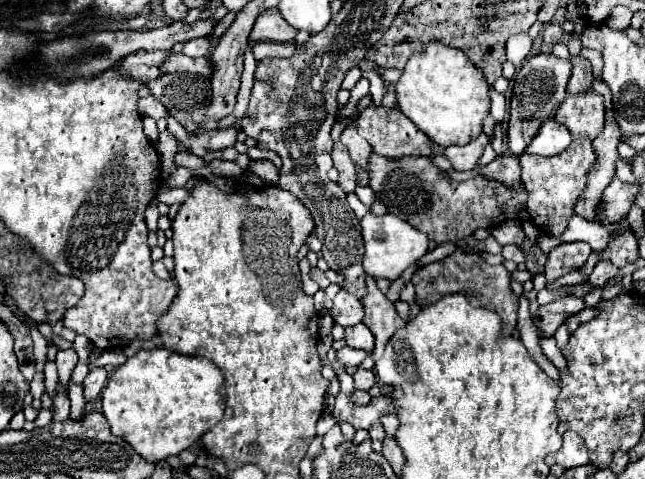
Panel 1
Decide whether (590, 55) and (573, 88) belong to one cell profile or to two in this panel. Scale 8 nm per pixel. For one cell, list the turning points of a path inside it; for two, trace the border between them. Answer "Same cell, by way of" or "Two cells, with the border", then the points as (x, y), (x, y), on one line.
Two cells, with the border (579, 57), (582, 57), (583, 59), (586, 59), (588, 60), (588, 62), (590, 62), (590, 64), (592, 65), (593, 77), (595, 77), (595, 79)

